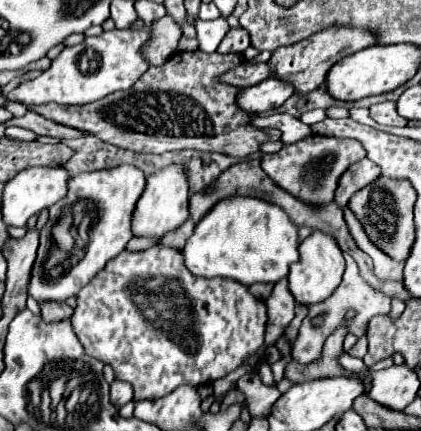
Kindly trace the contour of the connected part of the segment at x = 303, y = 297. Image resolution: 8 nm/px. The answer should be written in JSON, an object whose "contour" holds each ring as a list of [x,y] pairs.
{"contour":[[[313,231],[313,235],[301,243],[301,261],[289,269],[287,285],[291,295],[295,297],[295,303],[313,305],[325,301],[335,291],[335,287],[341,283],[343,271],[345,271],[345,259],[337,247],[337,241],[331,235]]]}

